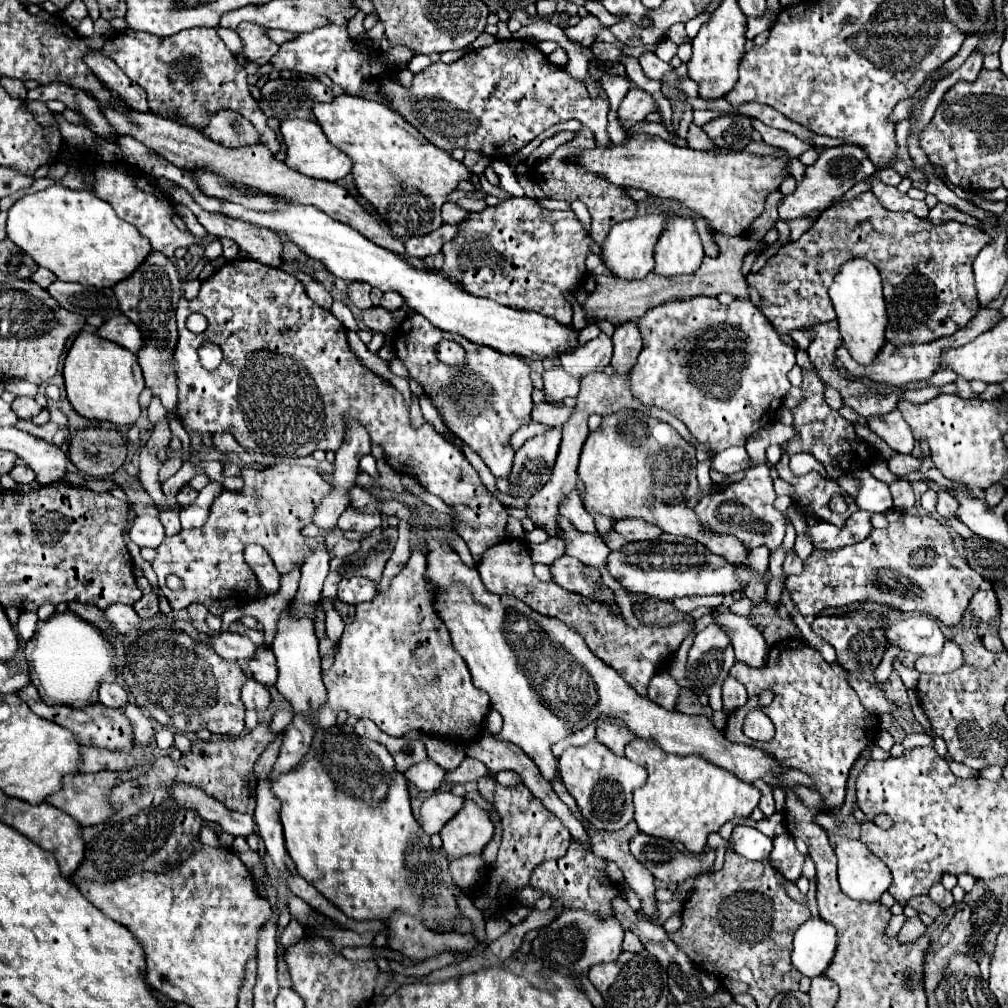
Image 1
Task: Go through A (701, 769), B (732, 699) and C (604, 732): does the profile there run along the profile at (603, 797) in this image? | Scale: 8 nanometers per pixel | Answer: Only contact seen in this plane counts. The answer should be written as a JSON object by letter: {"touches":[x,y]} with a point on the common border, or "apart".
{"A":{"touches":[637,787]},"B":"apart","C":{"touches":[608,748]}}

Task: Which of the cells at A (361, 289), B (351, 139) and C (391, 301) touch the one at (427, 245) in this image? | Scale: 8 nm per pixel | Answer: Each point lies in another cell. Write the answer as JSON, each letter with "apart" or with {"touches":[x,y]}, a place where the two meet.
{"A":"apart","B":{"touches":[425,233]},"C":"apart"}

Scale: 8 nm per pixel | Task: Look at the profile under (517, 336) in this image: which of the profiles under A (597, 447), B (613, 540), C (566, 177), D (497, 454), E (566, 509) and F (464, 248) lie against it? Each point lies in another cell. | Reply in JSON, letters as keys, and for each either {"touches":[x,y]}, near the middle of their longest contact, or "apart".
{"A":"apart","B":"apart","C":"apart","D":{"touches":[462,335]},"E":"apart","F":{"touches":[511,307]}}

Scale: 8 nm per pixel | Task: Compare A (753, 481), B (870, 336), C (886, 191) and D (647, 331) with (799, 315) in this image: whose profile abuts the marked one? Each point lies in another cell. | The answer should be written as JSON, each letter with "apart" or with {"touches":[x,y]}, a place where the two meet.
{"A":"apart","B":{"touches":[881,289]},"C":{"touches":[896,210]},"D":{"touches":[769,320]}}

